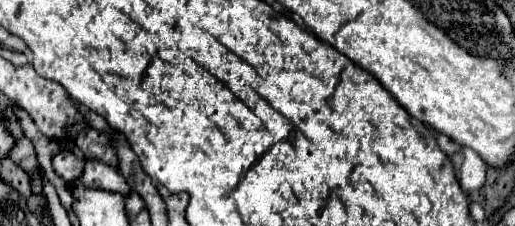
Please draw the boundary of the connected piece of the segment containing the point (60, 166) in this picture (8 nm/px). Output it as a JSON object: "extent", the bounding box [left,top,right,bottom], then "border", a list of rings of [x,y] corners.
{"extent":[52,151,82,183],"border":[[[60,151],[58,155],[54,155],[52,167],[68,183],[72,183],[82,175],[82,161],[72,151]]]}

